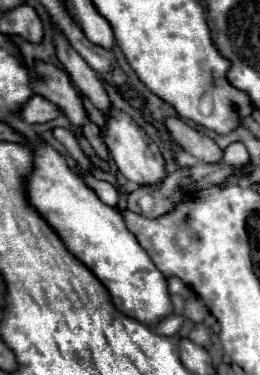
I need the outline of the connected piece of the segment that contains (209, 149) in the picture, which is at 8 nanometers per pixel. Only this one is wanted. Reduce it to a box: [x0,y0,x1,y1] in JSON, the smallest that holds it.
[167,118,223,164]

